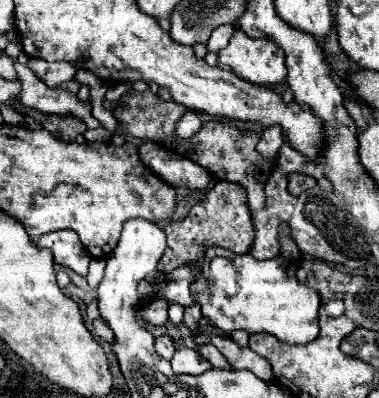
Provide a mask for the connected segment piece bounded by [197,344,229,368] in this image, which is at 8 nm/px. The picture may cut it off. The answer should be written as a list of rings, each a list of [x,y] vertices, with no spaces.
[[[203,344],[203,346],[197,346],[197,350],[209,360],[209,364],[213,366],[213,368],[229,368],[229,364],[227,364],[227,360],[225,360],[225,356],[213,346],[213,344]]]

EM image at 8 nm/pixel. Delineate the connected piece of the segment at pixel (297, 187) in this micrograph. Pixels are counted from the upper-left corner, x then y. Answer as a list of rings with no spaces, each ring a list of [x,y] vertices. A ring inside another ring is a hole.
[[[291,174],[289,176],[289,190],[293,194],[301,194],[311,186],[315,186],[315,180],[311,176],[305,176],[305,174]]]

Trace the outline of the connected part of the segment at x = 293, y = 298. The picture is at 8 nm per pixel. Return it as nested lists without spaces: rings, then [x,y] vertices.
[[[207,248],[203,262],[205,276],[209,276],[209,262],[215,290],[211,290],[209,302],[201,304],[201,312],[221,332],[267,332],[287,344],[307,344],[319,336],[321,296],[313,288],[297,282],[293,262],[285,260],[283,256],[275,256],[271,260],[255,260],[251,254],[231,254],[223,248]]]

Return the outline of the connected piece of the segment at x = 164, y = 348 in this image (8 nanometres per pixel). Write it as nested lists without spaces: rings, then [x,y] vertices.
[[[157,336],[155,338],[155,350],[159,356],[163,356],[165,360],[171,360],[173,352],[175,352],[175,346],[173,346],[173,340],[169,336]]]

